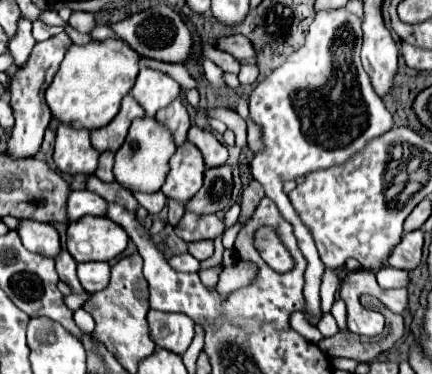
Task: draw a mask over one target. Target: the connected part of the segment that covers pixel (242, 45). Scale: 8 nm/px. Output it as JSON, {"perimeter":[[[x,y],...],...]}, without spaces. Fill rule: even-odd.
{"perimeter":[[[235,34],[235,36],[225,36],[225,38],[219,38],[217,40],[217,46],[225,52],[229,52],[233,58],[237,58],[239,62],[247,62],[255,56],[255,50],[253,50],[253,44],[249,42],[247,36],[243,34]]]}

